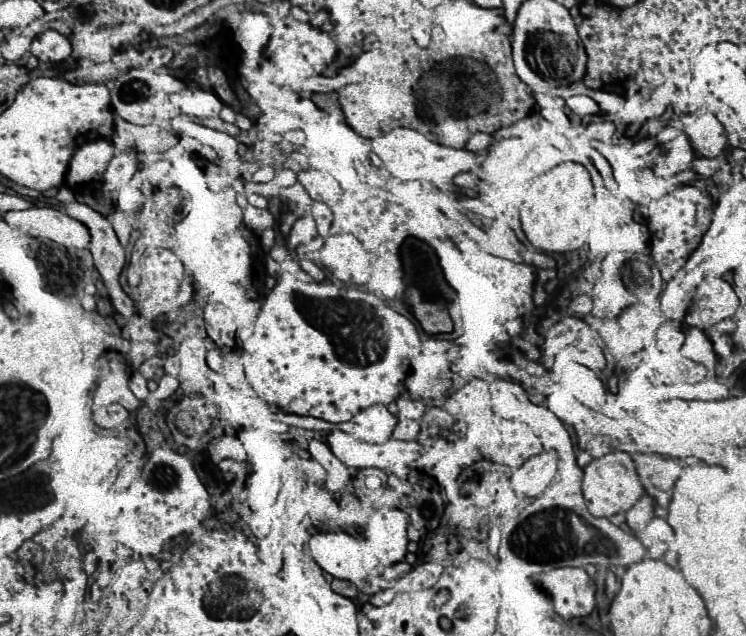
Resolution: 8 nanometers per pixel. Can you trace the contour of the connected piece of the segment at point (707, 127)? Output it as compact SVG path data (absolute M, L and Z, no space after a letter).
M712 114L700 116L688 130L690 130L690 134L688 134L690 142L700 156L716 158L724 152L724 148L726 148L724 128Z

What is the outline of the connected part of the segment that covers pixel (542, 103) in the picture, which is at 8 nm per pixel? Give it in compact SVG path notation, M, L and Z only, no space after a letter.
M534 94L534 100L540 108L546 108L546 106L558 106L562 108L564 106L564 100L560 96L548 96L548 94Z

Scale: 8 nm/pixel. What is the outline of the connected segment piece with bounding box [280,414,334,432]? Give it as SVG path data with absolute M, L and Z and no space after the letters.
M282 414L280 420L288 426L300 426L300 428L308 428L308 430L332 430L334 426L324 422L324 420L318 420L318 418L310 418L310 416L294 416L294 414Z

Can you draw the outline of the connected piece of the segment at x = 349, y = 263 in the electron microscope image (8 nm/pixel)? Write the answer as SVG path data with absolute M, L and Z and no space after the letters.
M336 234L326 238L322 250L318 250L318 260L338 280L348 284L362 286L370 276L366 252L360 240L352 234Z

